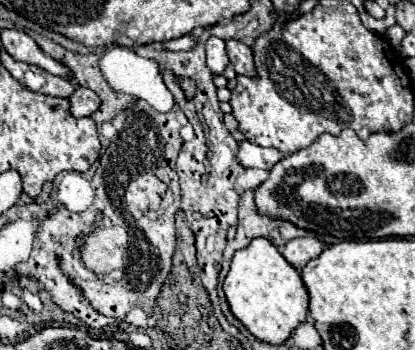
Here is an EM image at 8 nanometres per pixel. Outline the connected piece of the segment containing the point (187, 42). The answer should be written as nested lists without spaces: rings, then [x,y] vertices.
[[[185,35],[181,38],[164,42],[164,47],[167,50],[190,50],[196,43],[196,38],[191,35]]]

